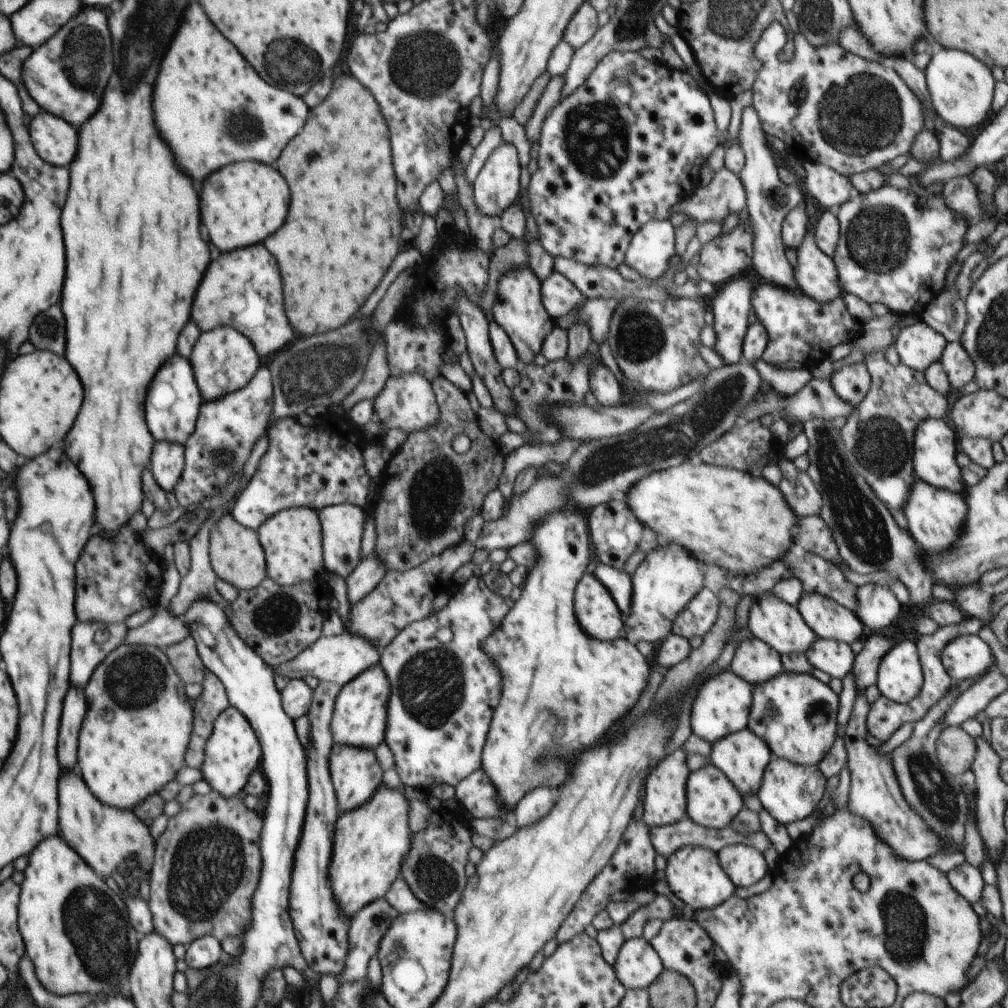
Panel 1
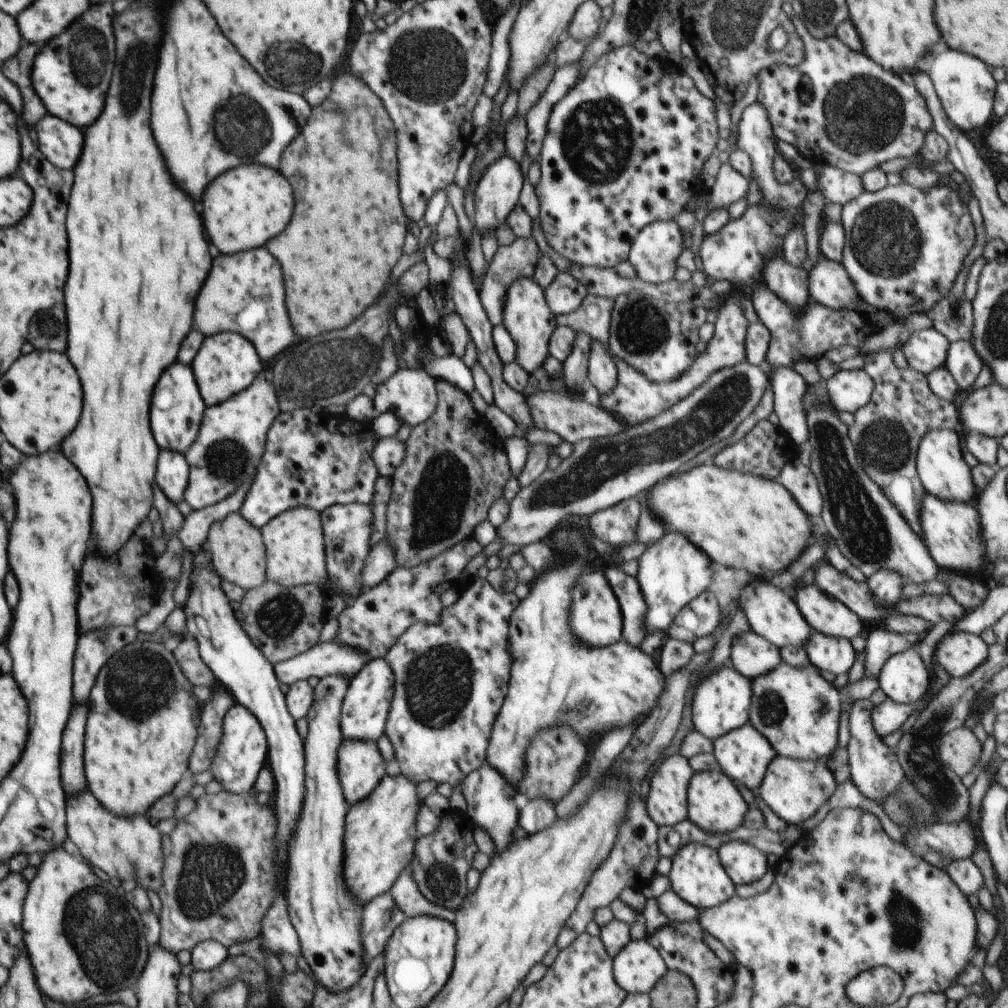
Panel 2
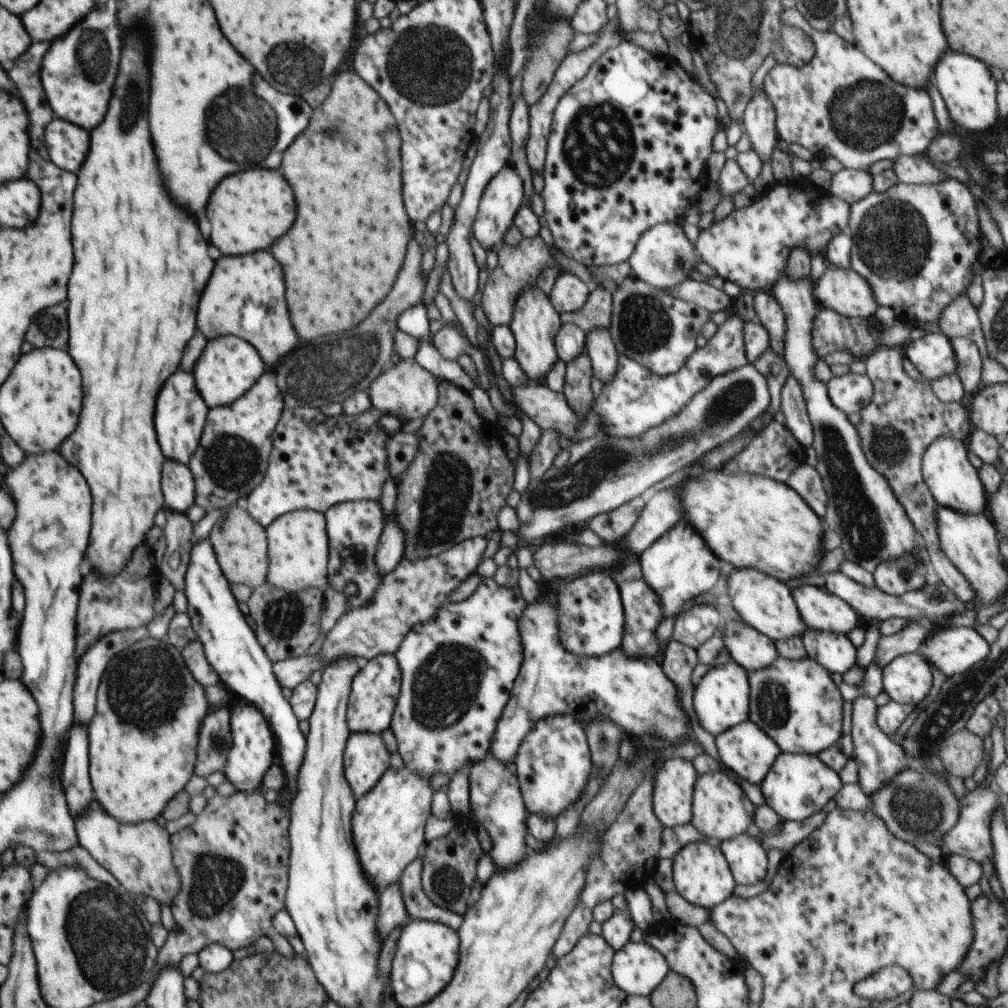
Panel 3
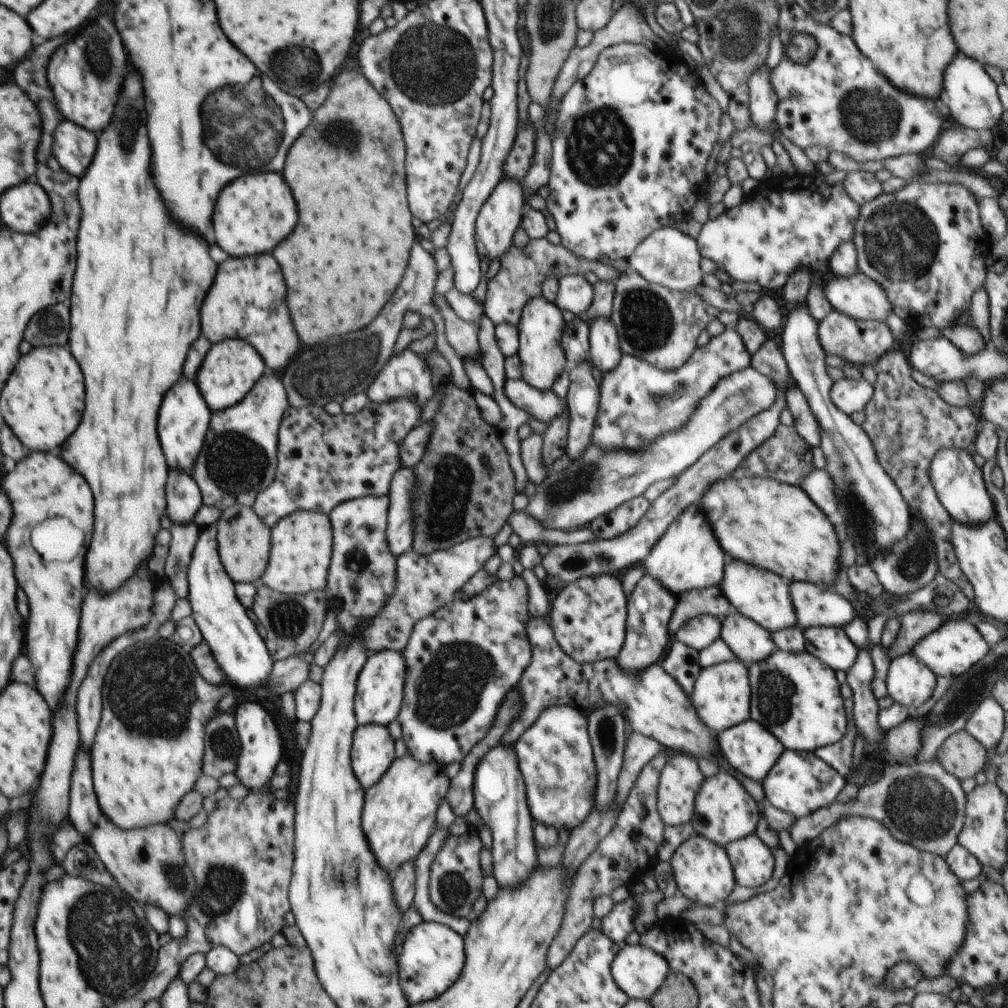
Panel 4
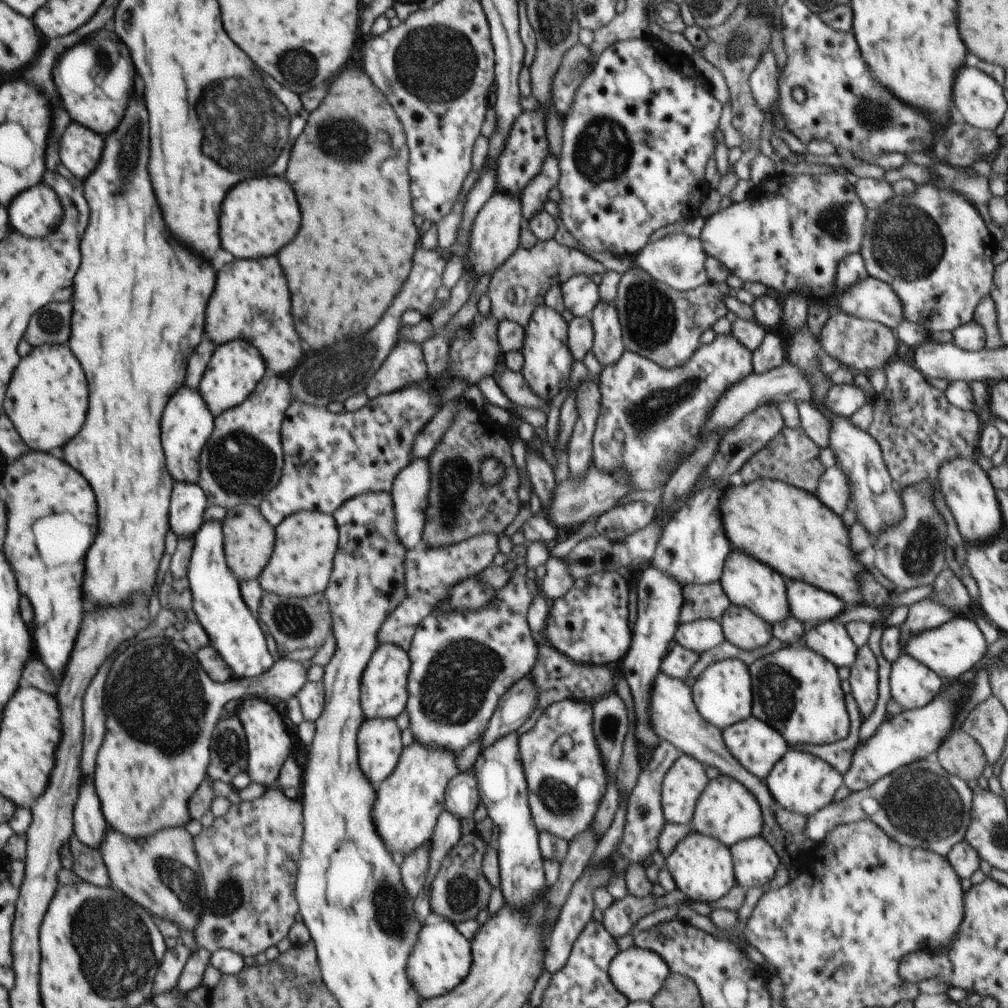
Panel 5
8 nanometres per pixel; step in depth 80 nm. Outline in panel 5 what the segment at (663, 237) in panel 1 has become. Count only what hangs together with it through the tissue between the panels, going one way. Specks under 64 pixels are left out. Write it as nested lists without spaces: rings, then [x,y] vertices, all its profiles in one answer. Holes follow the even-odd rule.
[[[676,232],[657,240],[656,242],[648,242],[647,245],[634,257],[635,266],[645,270],[650,277],[681,291],[689,291],[696,287],[702,286],[708,282],[704,262],[706,262],[707,254],[703,249],[699,236],[692,238],[689,234]]]

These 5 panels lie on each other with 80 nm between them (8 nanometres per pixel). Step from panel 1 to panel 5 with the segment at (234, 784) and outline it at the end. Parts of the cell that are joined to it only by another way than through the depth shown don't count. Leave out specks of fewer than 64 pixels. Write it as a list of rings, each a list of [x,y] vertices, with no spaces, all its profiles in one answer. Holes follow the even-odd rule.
[[[256,697],[243,700],[238,706],[236,714],[239,716],[247,736],[249,750],[247,773],[252,781],[264,785],[267,789],[274,789],[278,786],[277,780],[282,765],[290,756],[292,738],[288,733],[290,729],[288,721],[282,719],[275,705]]]

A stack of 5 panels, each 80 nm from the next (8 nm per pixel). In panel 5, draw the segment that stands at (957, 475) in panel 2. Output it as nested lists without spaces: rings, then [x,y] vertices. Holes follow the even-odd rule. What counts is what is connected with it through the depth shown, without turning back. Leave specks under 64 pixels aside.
[[[956,458],[944,463],[940,467],[936,487],[940,500],[956,516],[962,538],[968,544],[984,544],[984,540],[992,540],[992,536],[998,536],[998,532],[1002,532],[1004,520],[995,488],[989,479],[989,474],[976,461]]]

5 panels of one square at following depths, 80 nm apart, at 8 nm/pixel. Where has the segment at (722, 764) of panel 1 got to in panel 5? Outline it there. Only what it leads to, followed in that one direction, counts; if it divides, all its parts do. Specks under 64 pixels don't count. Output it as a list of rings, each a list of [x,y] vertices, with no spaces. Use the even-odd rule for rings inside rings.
[[[752,714],[747,719],[727,726],[722,731],[722,734],[725,745],[729,748],[732,756],[749,773],[763,781],[766,780],[774,765],[781,759],[781,756],[784,756],[784,753],[790,748],[790,744],[780,732]]]

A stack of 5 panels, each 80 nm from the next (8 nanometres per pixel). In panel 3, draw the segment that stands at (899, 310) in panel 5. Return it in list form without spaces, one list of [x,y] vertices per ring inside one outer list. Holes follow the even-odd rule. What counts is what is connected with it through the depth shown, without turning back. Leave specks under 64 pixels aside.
[[[828,264],[824,274],[817,280],[814,296],[822,308],[832,309],[850,318],[873,319],[879,308],[869,282],[852,268],[841,269]]]

